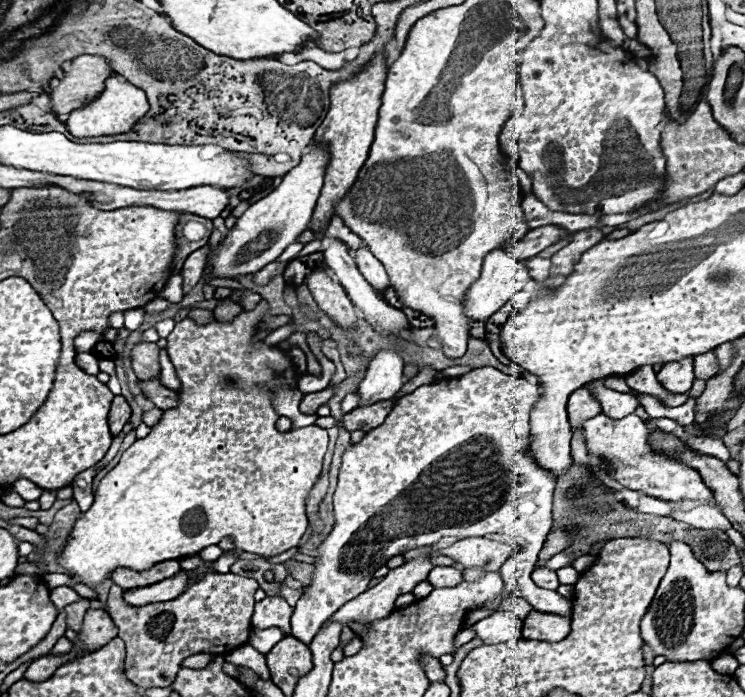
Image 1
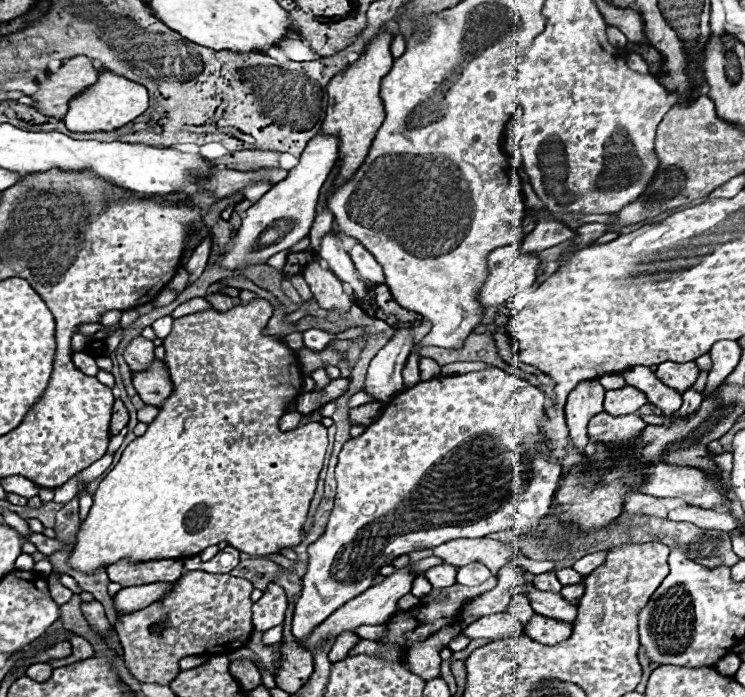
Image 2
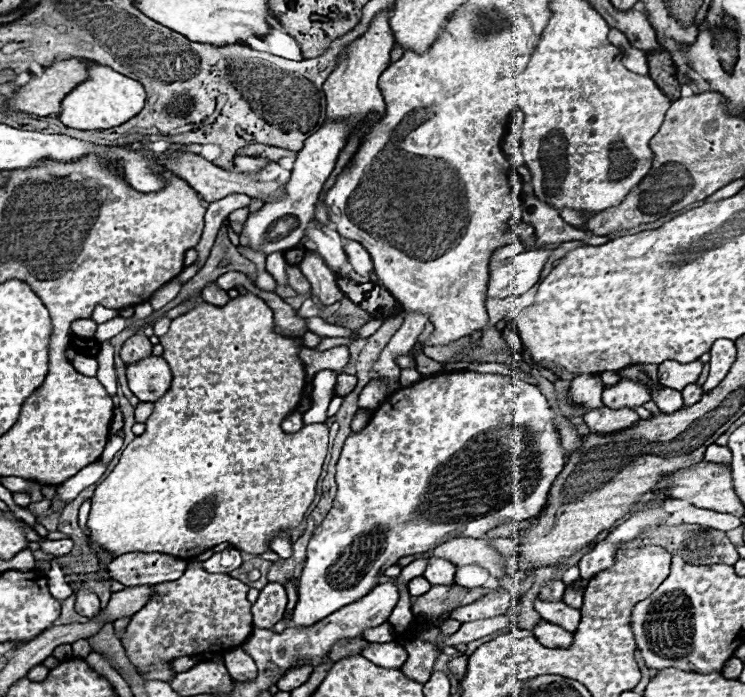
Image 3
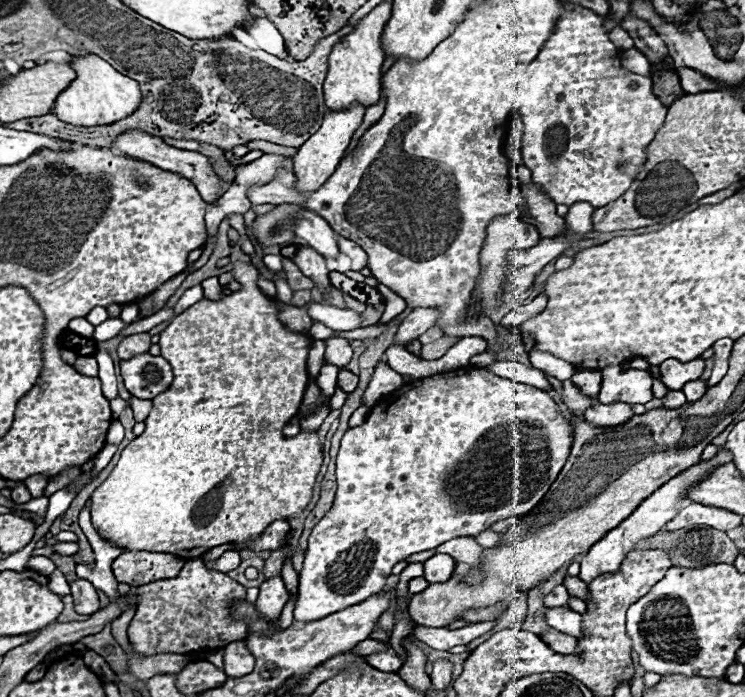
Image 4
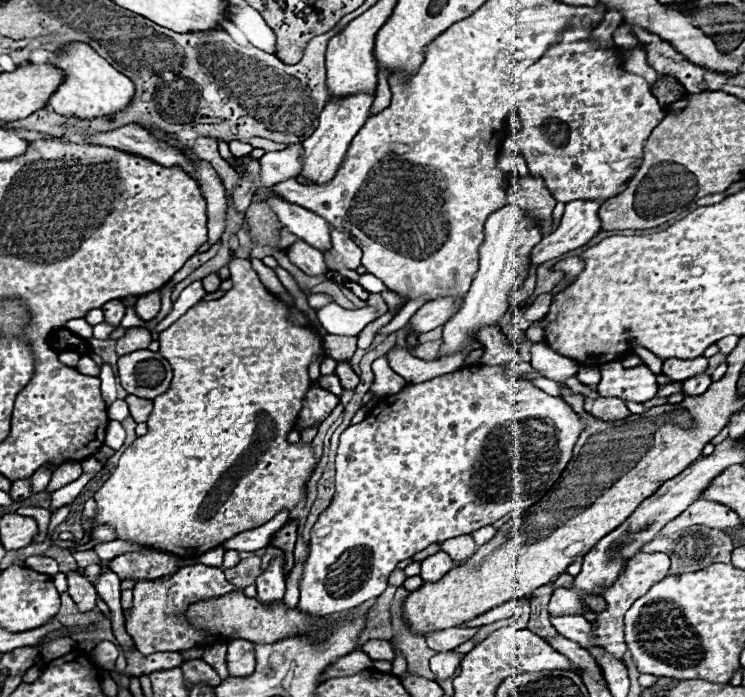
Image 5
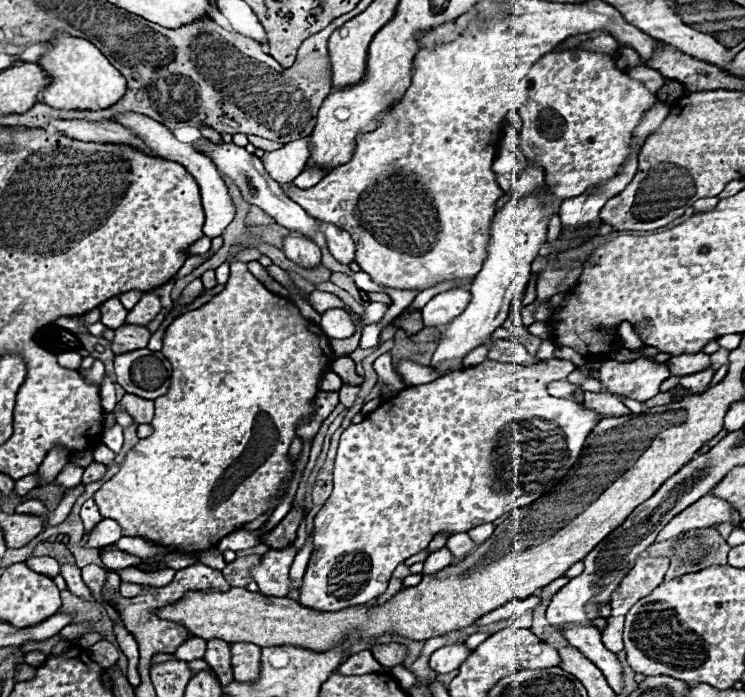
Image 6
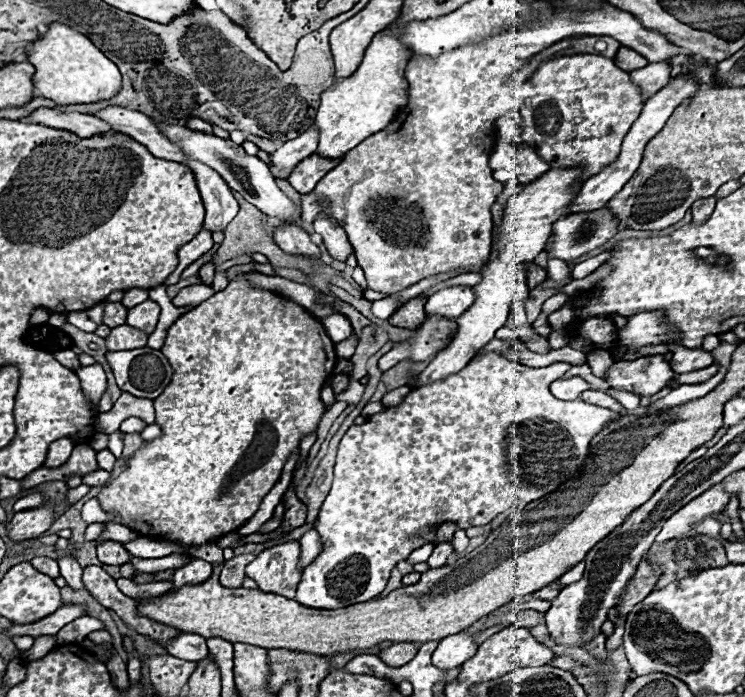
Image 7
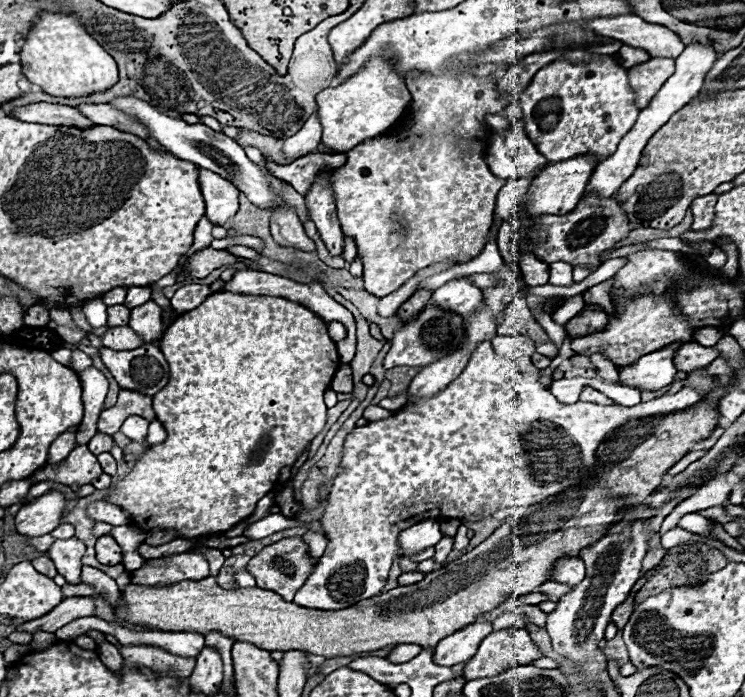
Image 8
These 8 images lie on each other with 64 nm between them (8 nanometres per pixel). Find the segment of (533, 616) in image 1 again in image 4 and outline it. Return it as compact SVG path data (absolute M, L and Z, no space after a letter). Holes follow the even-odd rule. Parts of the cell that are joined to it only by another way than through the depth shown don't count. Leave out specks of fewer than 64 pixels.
M550 628L548 632L540 634L540 638L556 652L562 652L562 654L578 654L578 640L568 636L568 634L562 634L554 628Z

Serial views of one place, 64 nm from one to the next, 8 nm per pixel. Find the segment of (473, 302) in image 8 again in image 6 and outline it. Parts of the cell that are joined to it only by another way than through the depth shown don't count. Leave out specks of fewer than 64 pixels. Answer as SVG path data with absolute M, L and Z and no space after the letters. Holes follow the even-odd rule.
M454 288L436 294L420 312L424 326L440 326L454 320L470 302L470 292L466 288Z

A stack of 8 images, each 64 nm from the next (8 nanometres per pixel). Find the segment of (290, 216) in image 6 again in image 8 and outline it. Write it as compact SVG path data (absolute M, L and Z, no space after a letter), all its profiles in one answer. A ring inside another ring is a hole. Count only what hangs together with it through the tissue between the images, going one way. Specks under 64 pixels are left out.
M120 96L108 102L110 106L114 106L116 110L122 110L124 114L130 114L132 118L138 118L138 122L142 122L148 130L148 134L162 144L164 148L168 148L176 158L194 162L200 168L206 170L214 170L216 174L222 174L224 178L232 180L236 184L236 188L246 194L250 198L252 204L260 206L260 208L274 208L278 202L284 202L280 196L276 196L270 186L266 176L262 174L262 170L244 154L244 150L226 134L222 132L214 132L212 128L204 126L204 124L188 124L184 120L178 118L170 118L162 112L158 112L154 106L150 106L148 102L142 102L134 96Z

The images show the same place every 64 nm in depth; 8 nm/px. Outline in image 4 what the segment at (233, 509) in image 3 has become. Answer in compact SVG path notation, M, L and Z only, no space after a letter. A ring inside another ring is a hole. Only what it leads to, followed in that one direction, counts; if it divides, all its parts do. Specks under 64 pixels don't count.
M236 262L232 274L240 282L240 290L232 292L230 296L226 296L222 300L200 300L200 302L196 302L186 312L176 316L170 322L170 326L160 334L158 344L162 348L162 356L172 364L174 382L166 392L158 394L158 398L152 400L154 408L152 408L150 416L146 418L144 434L140 434L136 440L132 440L122 450L122 456L120 456L116 468L112 470L112 474L92 494L92 508L90 508L92 524L104 540L110 540L116 546L122 546L126 550L168 552L168 554L176 554L184 560L192 560L192 558L202 556L204 552L208 552L214 546L228 544L228 542L252 540L258 534L262 534L262 530L270 522L274 522L278 518L290 520L290 518L298 516L306 508L306 504L310 502L312 484L314 484L314 478L316 478L314 472L316 472L318 460L284 460L284 440L286 438L284 438L282 430L290 422L290 418L298 414L304 392L306 392L306 386L308 386L306 358L308 358L308 352L312 348L312 338L308 334L302 334L302 332L292 332L290 328L286 328L278 320L278 308L274 306L274 300L258 288L258 270L252 264Z

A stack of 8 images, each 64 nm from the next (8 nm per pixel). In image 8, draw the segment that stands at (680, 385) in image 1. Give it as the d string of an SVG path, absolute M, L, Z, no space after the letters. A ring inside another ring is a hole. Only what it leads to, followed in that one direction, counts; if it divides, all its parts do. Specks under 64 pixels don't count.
M686 342L678 348L676 358L674 358L674 366L680 372L690 372L702 366L708 366L714 358L718 358L720 352L714 346L700 346L698 342Z

